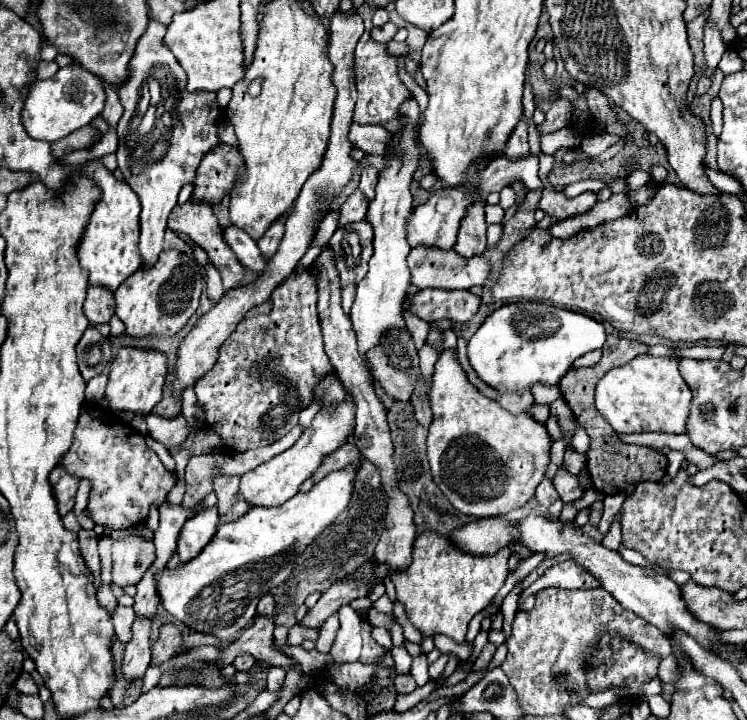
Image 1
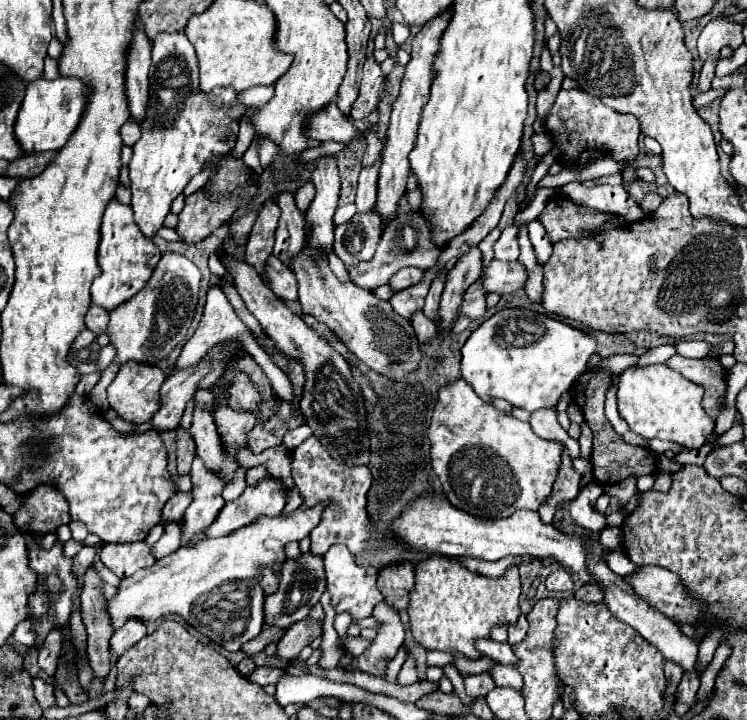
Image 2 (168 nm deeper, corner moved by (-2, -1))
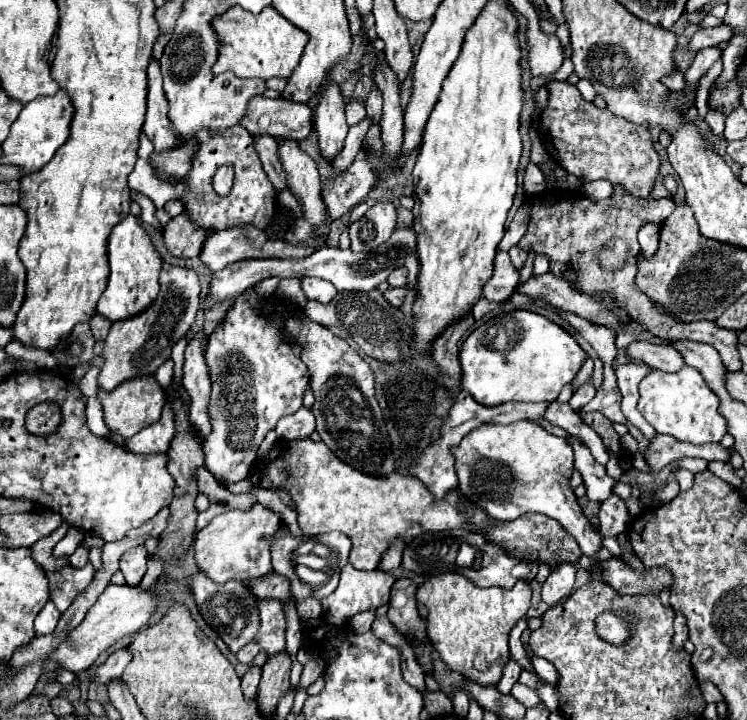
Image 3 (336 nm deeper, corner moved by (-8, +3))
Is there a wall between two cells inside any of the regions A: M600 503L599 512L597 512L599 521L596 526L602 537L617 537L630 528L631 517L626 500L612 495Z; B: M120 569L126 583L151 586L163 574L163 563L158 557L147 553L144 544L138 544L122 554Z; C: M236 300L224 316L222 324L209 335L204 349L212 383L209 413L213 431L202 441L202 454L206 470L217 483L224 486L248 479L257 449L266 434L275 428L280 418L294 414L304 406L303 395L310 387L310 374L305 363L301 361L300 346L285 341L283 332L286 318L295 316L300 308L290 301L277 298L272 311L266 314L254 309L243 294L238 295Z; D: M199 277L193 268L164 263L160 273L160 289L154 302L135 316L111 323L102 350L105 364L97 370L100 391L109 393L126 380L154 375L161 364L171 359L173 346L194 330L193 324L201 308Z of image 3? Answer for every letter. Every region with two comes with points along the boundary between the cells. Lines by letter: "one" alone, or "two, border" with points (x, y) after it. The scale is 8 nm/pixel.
A: one
B: two, border (150, 555), (147, 558), (147, 566), (140, 579), (140, 583)
C: one
D: one

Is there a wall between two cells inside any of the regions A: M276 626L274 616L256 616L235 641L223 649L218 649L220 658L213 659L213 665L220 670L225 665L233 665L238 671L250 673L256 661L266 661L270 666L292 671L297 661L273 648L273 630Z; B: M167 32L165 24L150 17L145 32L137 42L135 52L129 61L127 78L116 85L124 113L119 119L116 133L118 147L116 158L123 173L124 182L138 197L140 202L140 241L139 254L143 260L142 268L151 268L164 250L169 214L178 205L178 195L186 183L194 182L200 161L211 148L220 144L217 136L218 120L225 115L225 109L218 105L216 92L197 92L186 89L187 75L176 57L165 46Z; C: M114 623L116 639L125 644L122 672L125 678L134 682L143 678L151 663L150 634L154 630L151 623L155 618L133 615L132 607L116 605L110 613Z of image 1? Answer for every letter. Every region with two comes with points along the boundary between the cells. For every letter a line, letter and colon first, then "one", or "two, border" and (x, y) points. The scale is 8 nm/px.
A: two, border (256, 660), (247, 652), (243, 652), (232, 663)
B: one
C: two, border (133, 616), (130, 638), (125, 644)

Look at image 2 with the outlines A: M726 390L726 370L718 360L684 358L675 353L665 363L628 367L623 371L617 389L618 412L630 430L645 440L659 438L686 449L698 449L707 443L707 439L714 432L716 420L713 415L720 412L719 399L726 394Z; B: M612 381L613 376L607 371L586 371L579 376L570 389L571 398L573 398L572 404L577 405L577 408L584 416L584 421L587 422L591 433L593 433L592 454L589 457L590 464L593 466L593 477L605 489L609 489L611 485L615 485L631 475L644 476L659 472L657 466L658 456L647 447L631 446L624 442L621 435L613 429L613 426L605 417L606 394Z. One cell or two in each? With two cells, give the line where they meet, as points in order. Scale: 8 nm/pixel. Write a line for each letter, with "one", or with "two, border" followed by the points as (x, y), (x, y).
A: two, border (664, 363), (702, 387), (704, 391), (701, 405), (713, 414)
B: one

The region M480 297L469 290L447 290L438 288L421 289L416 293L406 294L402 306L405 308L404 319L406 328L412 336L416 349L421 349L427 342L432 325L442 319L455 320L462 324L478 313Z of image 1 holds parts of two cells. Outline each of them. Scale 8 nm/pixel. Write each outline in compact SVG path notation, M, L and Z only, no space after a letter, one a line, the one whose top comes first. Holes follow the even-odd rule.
M438 288L421 289L416 293L406 294L402 306L405 311L416 314L417 318L420 318L427 323L434 325L436 321L442 319L455 320L462 324L467 323L471 317L474 317L478 313L478 307L480 305L480 297L475 293L471 293L469 290L447 290Z
M404 312L406 328L412 336L416 349L421 349L427 342L427 336L432 328L431 324L416 317L416 314Z

